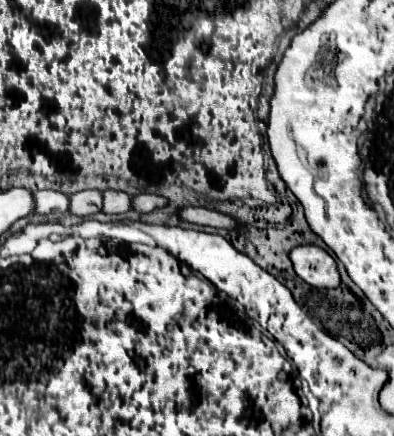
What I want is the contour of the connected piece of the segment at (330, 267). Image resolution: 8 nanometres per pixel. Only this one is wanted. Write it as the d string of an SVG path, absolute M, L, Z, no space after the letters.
M296 246L290 260L296 276L314 288L336 288L340 284L334 258L318 246Z

